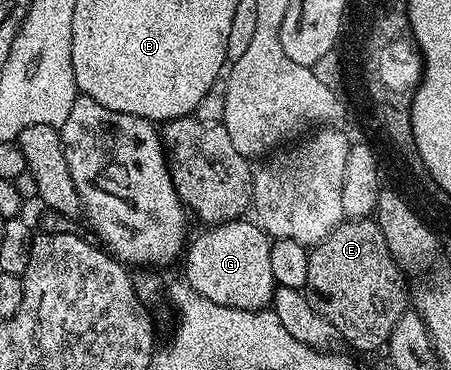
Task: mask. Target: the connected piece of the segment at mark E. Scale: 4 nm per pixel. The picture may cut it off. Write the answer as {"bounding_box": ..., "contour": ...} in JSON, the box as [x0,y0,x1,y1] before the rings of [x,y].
{"bounding_box":[308,219,410,352],"contour":[[[345,219],[308,253],[308,304],[336,328],[343,343],[345,340],[353,344],[360,352],[383,349],[394,330],[394,322],[402,318],[410,304],[406,284],[404,288],[405,273],[390,254],[390,248],[384,247],[382,234],[375,219]]]}

